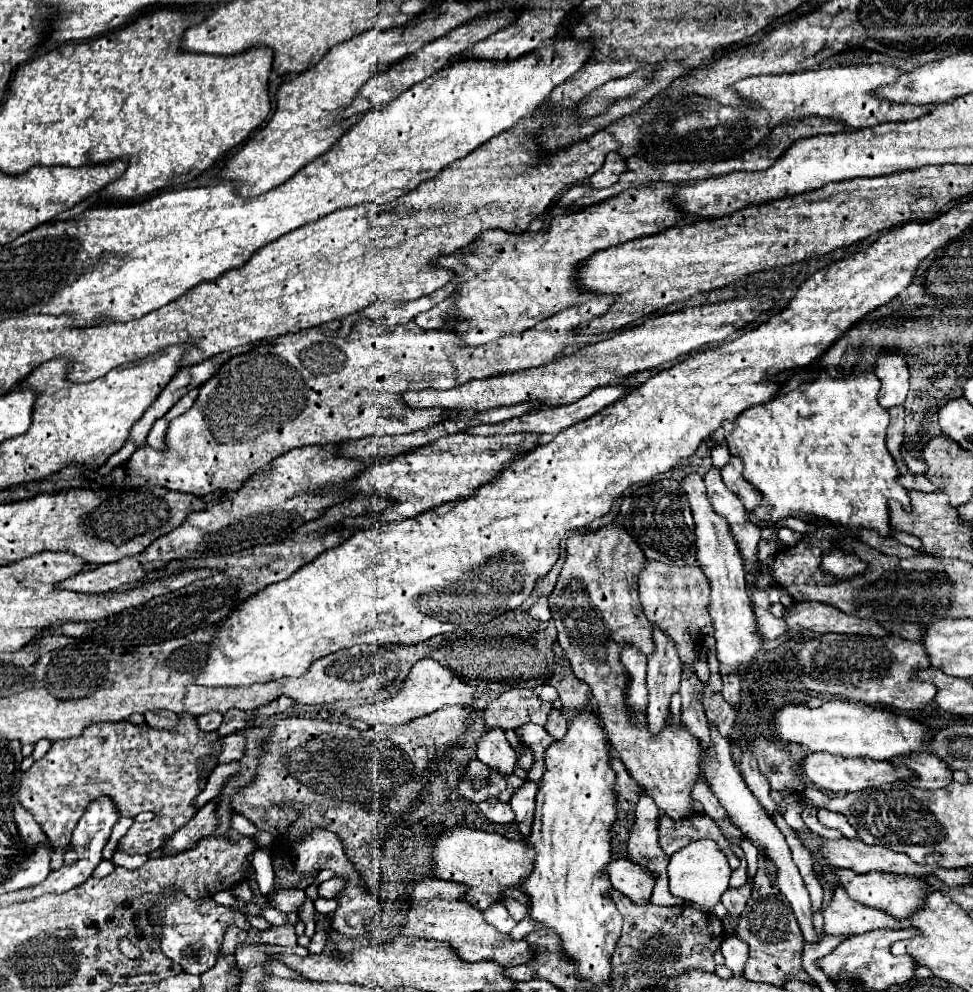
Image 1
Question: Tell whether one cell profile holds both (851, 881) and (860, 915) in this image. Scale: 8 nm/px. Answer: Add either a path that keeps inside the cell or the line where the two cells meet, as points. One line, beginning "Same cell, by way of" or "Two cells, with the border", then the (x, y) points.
Two cells, with the border (836, 885), (844, 888), (851, 900), (856, 900), (859, 904), (888, 913)

